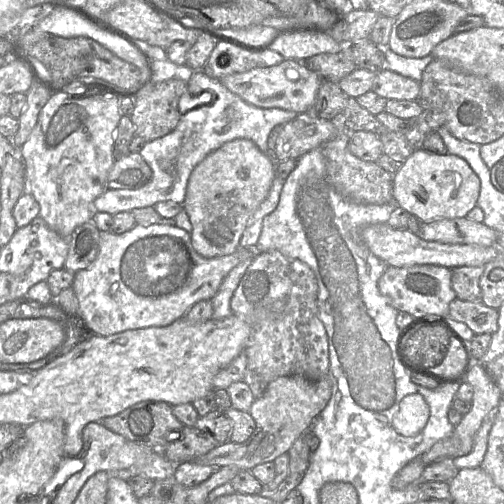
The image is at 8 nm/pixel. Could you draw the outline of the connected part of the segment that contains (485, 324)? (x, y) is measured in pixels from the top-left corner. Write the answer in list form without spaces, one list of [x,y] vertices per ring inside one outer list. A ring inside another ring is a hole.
[[[455,299],[449,304],[448,318],[465,323],[475,334],[494,334],[498,329],[498,310],[481,301]]]

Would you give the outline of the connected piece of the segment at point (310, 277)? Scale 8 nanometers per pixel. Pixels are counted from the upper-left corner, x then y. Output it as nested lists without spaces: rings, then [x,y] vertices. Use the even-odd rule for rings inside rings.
[[[277,251],[256,252],[231,299],[232,314],[252,326],[245,348],[247,368],[244,382],[250,387],[254,399],[261,397],[269,383],[278,377],[300,375],[318,380],[328,376],[329,342],[326,329],[318,317],[317,294],[316,276],[306,263]]]

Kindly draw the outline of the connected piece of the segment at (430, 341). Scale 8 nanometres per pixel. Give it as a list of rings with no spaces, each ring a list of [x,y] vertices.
[[[421,324],[412,329],[399,344],[402,355],[421,370],[432,371],[446,356],[449,329],[441,324]]]

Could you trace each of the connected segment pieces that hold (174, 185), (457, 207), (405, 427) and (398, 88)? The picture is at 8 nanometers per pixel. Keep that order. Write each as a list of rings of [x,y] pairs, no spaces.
[[[194,70],[188,82],[188,90],[191,97],[187,99],[187,105],[184,106],[185,109],[181,109],[181,117],[177,127],[164,137],[146,142],[139,153],[152,170],[151,181],[138,189],[107,189],[94,201],[95,212],[106,212],[115,215],[119,212],[131,212],[136,208],[155,206],[162,201],[174,201],[183,205],[193,170],[209,154],[222,147],[225,143],[235,139],[252,140],[269,157],[275,167],[277,176],[277,167],[280,161],[275,152],[268,149],[268,137],[274,127],[293,120],[297,116],[297,113],[280,108],[260,108],[251,105],[232,93],[219,79],[208,77],[203,70]]]
[[[424,149],[415,150],[405,159],[403,166],[393,176],[393,197],[396,205],[403,208],[421,223],[466,217],[477,205],[480,180],[469,164],[461,157],[452,154],[436,154]]]
[[[408,394],[393,417],[393,428],[404,436],[415,435],[425,427],[429,414],[429,406],[421,395]]]
[[[389,69],[377,71],[372,90],[386,99],[418,100],[421,84]]]

